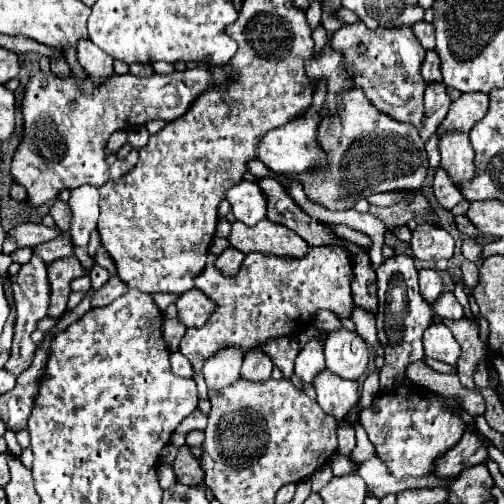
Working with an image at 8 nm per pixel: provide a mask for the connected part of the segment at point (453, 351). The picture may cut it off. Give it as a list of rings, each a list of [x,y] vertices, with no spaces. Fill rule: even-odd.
[[[431,325],[423,335],[423,347],[427,357],[443,361],[447,365],[455,365],[461,353],[461,347],[457,347],[457,341],[445,325]]]

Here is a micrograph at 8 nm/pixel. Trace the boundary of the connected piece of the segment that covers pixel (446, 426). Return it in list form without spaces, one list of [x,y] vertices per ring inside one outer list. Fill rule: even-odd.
[[[411,391],[407,397],[401,395],[389,395],[389,393],[381,393],[379,397],[375,397],[375,401],[361,411],[361,425],[369,435],[369,441],[375,447],[375,455],[387,465],[387,469],[395,475],[395,477],[403,477],[403,475],[413,475],[413,477],[423,477],[423,475],[431,475],[435,471],[435,461],[445,455],[451,447],[455,447],[459,443],[459,439],[465,433],[465,423],[459,417],[459,399],[457,397],[443,397],[443,395],[435,395],[429,397],[427,391],[423,391],[423,397],[419,391]]]

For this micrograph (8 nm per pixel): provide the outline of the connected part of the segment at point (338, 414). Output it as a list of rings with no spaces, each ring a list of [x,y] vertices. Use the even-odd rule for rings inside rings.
[[[323,369],[315,377],[313,387],[317,391],[317,403],[321,405],[321,409],[329,415],[335,415],[337,421],[341,421],[349,413],[349,409],[359,401],[357,381],[339,379],[329,369]]]

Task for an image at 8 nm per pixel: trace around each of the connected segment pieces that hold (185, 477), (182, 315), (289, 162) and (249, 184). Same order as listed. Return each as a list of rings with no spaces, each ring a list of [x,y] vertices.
[[[185,445],[179,449],[177,459],[173,461],[173,471],[175,471],[177,483],[183,483],[183,485],[203,483],[203,477],[205,477],[205,473],[201,471],[201,465]]]
[[[199,289],[187,291],[185,295],[177,297],[175,305],[177,305],[177,311],[179,311],[179,319],[187,327],[203,327],[217,307],[217,303],[213,299],[209,299]]]
[[[309,115],[309,119],[301,119],[301,123],[293,119],[283,127],[267,131],[259,139],[255,155],[273,173],[305,171],[305,167],[321,167],[321,171],[325,171],[325,159],[319,159],[321,151],[317,151],[317,139],[313,139],[313,135],[317,135],[317,115]]]
[[[243,181],[231,187],[225,199],[231,203],[235,219],[247,227],[257,225],[265,217],[265,197],[261,195],[255,181]]]

